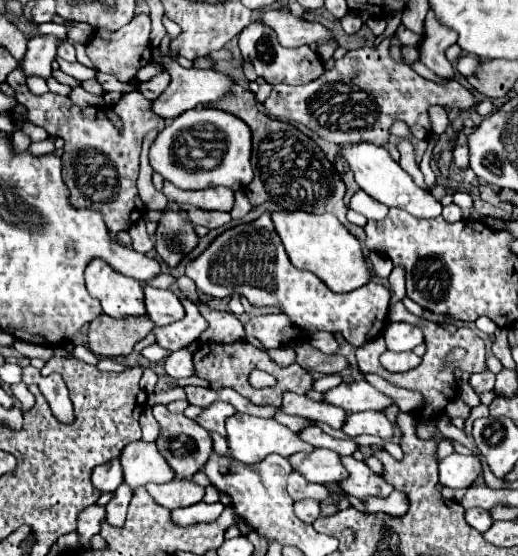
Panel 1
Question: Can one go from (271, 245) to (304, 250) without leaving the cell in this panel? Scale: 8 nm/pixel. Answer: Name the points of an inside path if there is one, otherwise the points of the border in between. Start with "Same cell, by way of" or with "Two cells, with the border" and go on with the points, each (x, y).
Two cells, with the border (270, 214), (275, 231), (279, 234), (291, 263), (297, 269), (314, 273), (335, 293), (354, 291), (370, 281)

